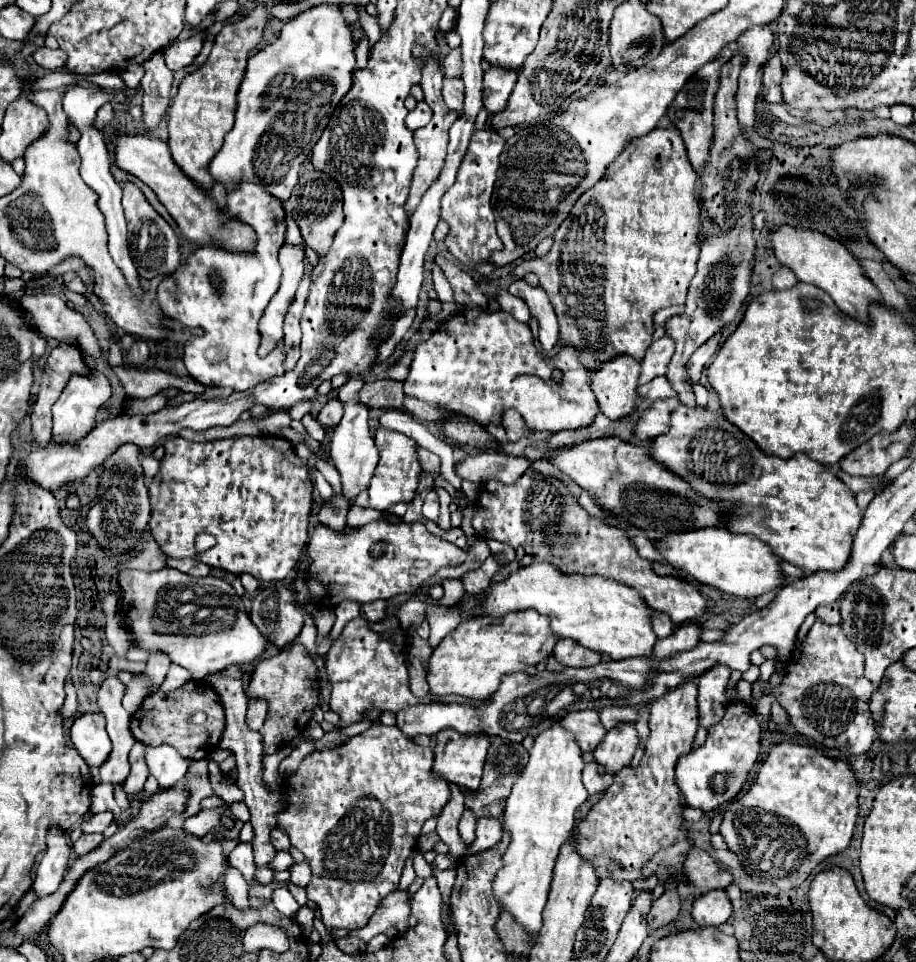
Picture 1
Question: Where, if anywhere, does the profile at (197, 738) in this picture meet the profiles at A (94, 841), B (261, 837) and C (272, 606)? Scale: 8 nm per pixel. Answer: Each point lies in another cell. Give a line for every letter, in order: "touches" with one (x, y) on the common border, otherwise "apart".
A: apart
B: touches (223, 711)
C: apart

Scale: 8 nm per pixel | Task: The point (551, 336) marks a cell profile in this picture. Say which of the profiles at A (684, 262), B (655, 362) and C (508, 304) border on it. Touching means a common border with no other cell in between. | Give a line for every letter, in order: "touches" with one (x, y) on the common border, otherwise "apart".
A: touches (553, 307)
B: apart
C: touches (521, 299)

